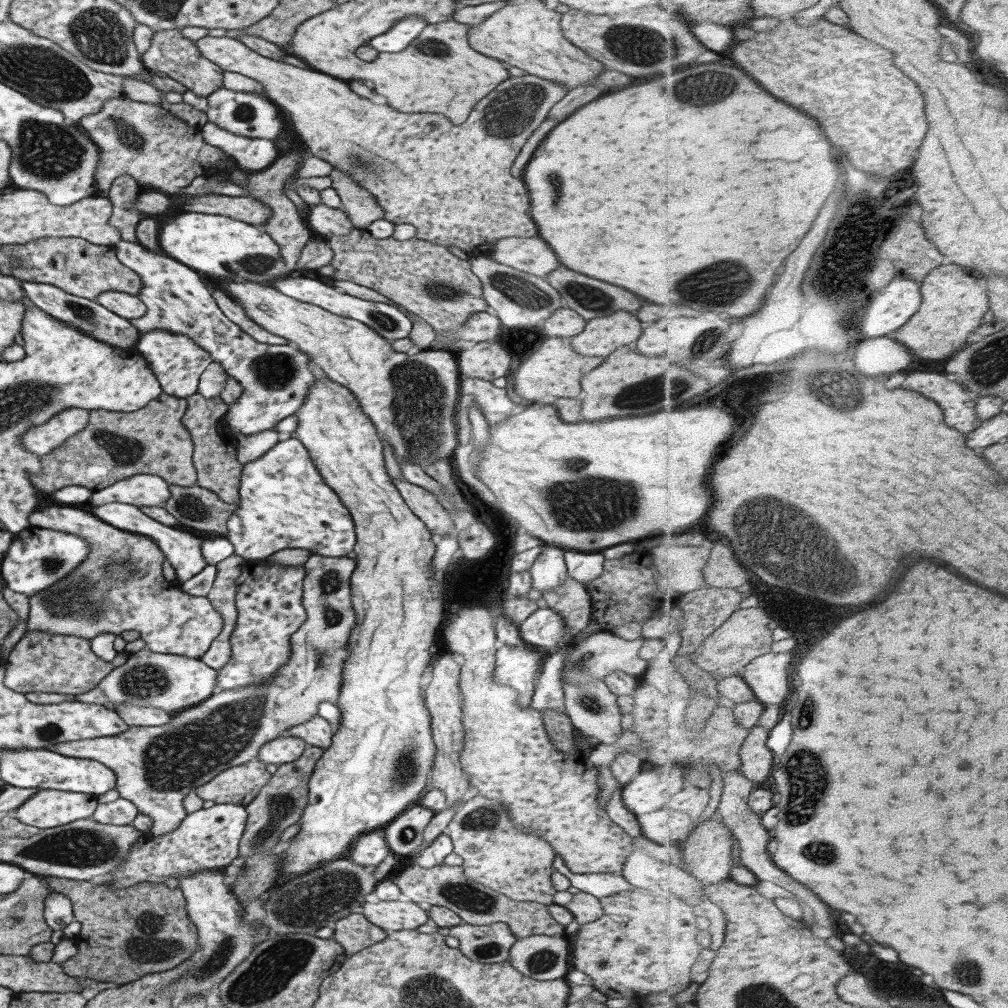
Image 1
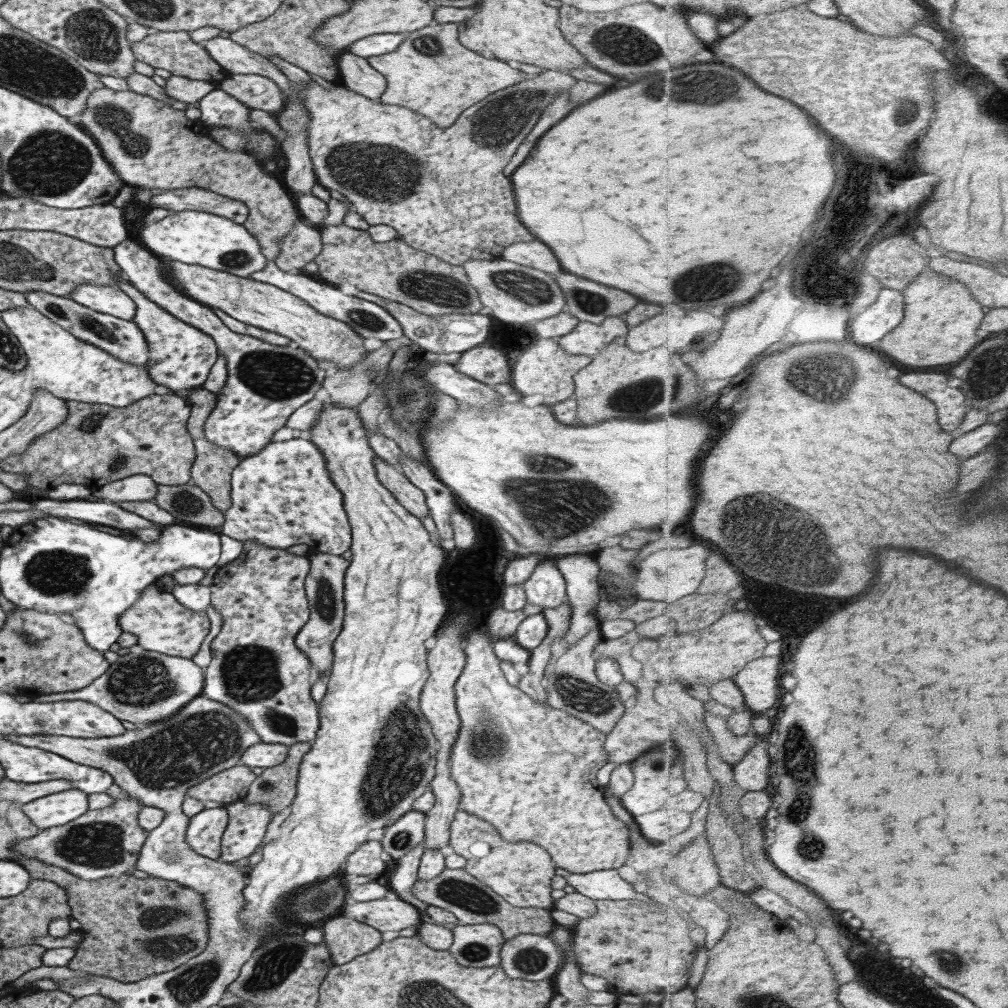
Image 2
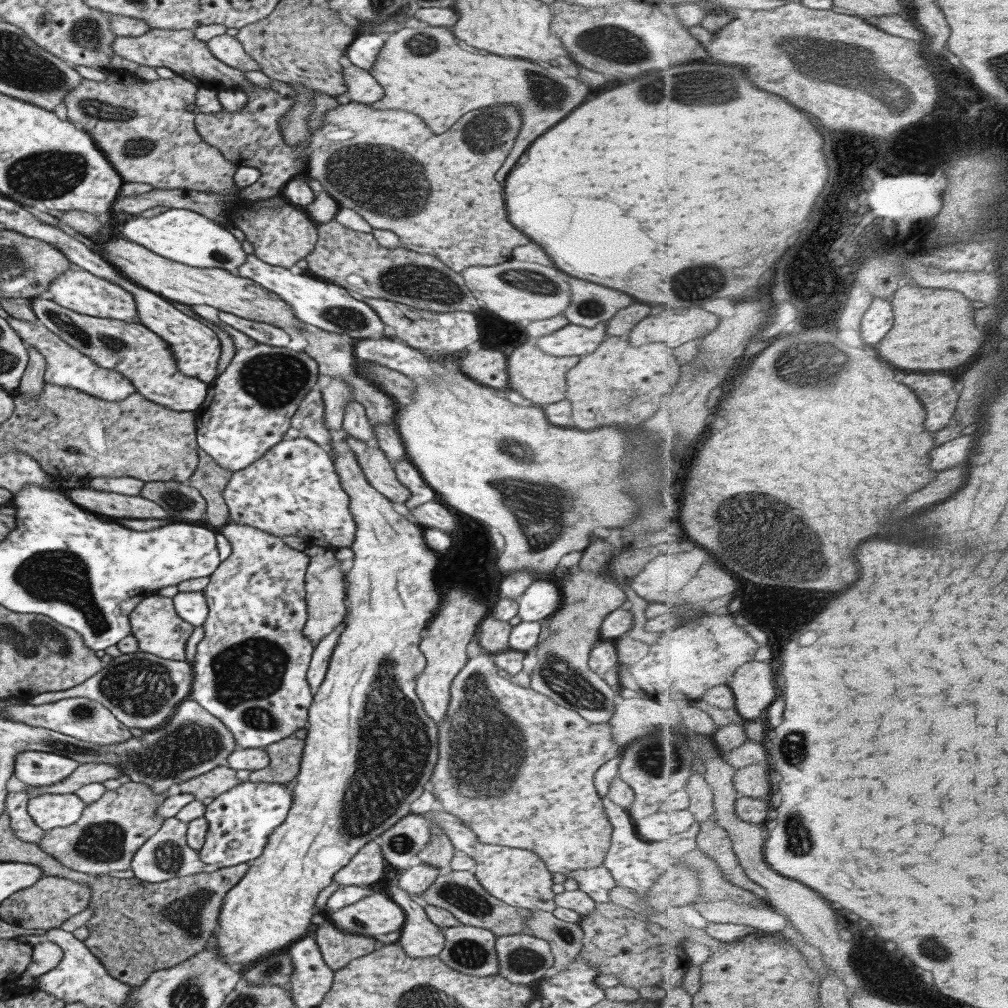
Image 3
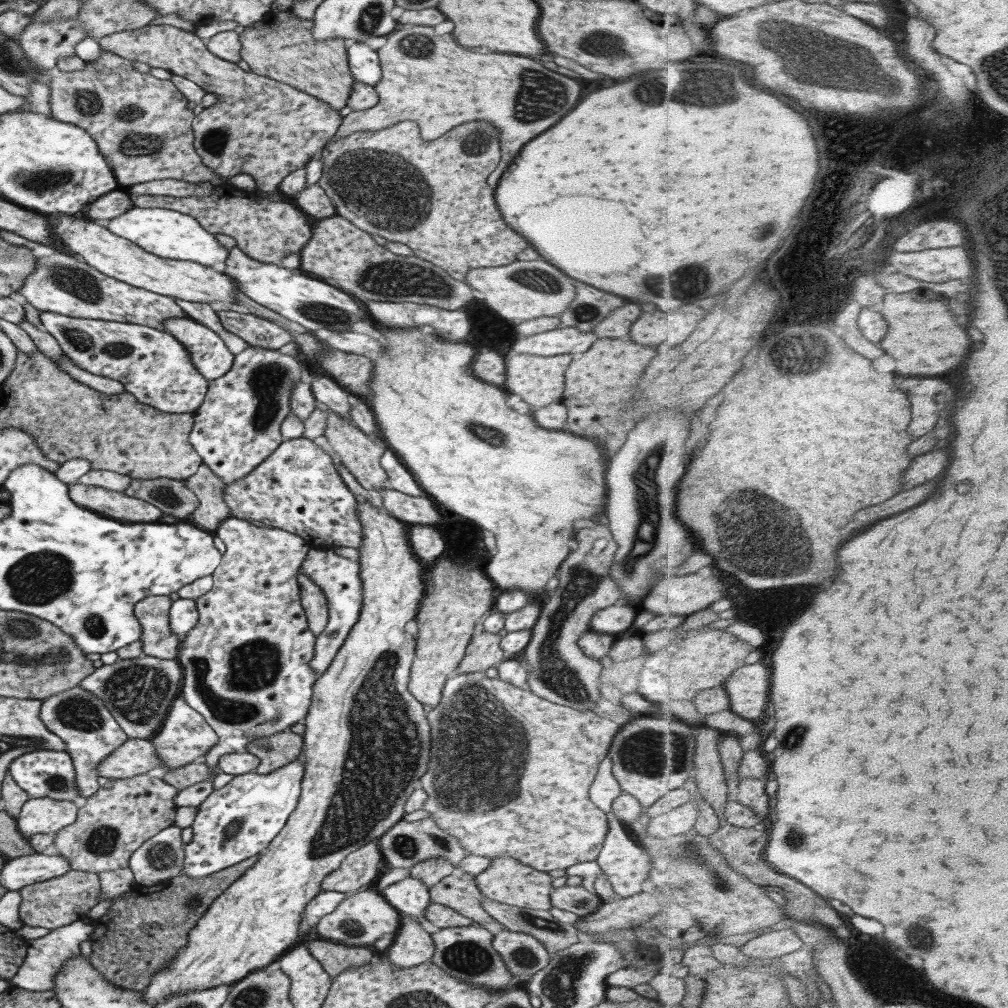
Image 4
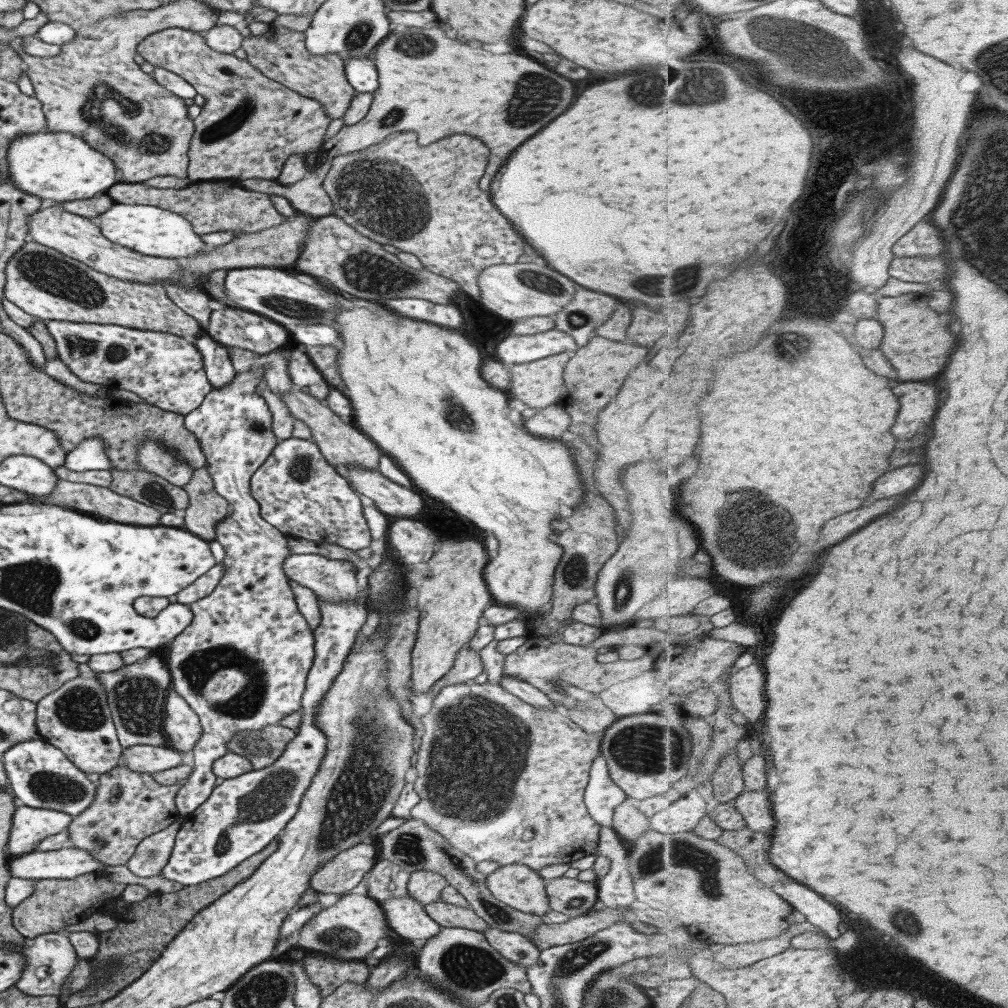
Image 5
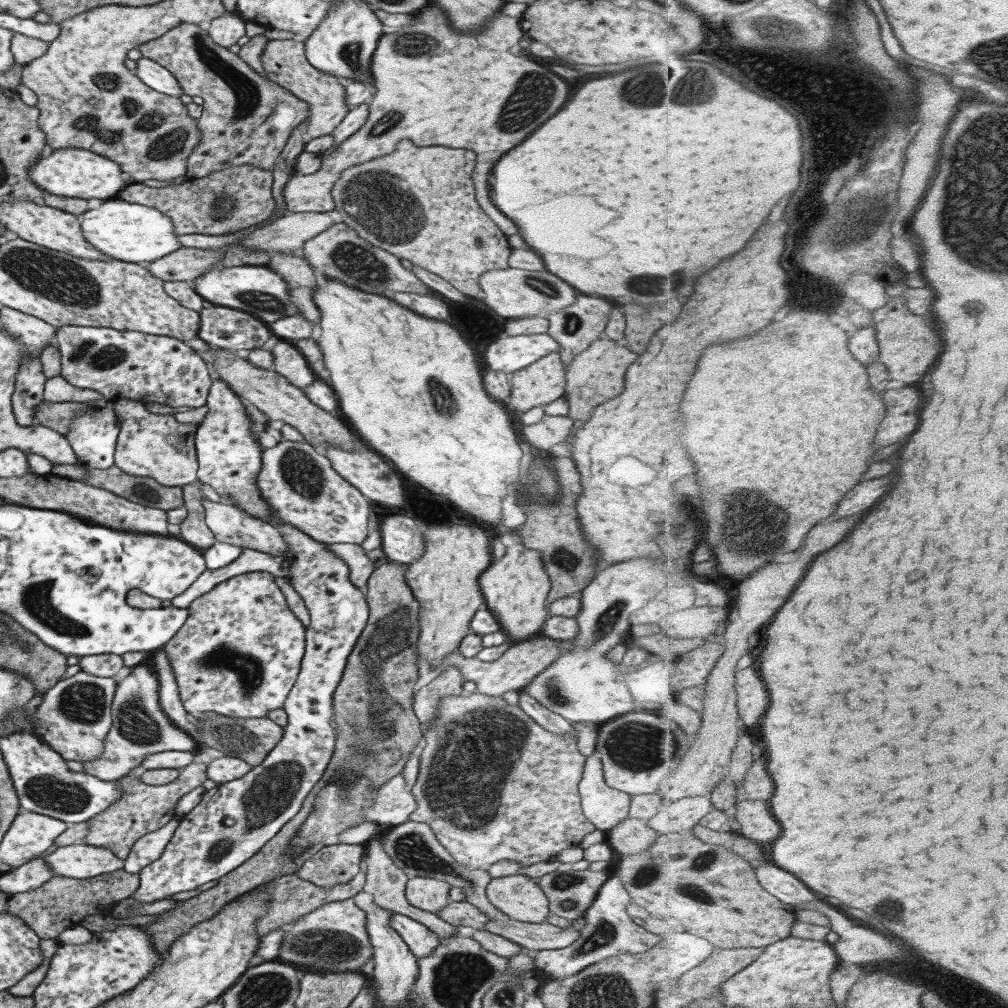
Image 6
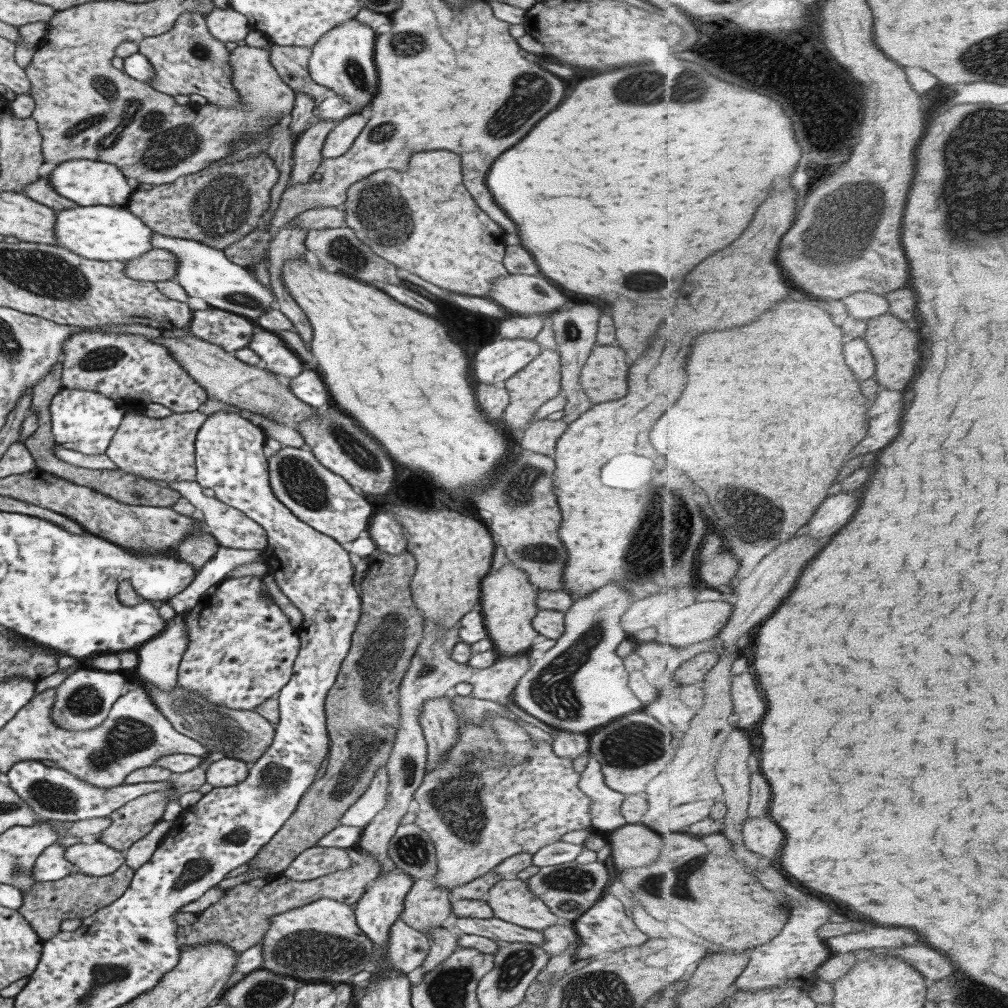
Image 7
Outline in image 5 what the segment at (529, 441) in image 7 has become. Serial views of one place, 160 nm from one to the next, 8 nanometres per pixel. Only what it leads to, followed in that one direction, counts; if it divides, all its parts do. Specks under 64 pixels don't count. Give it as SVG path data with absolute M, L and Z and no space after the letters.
M559 403L535 411L521 422L527 433L542 439L561 439L570 423L566 409Z

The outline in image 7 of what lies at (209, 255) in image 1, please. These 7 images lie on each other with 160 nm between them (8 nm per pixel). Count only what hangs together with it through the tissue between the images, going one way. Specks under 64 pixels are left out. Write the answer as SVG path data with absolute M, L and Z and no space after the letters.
M75 206L56 213L55 225L53 225L53 234L55 234L53 245L59 246L63 250L69 250L77 256L83 256L83 259L87 260L127 262L152 250L151 244L149 244L151 232L143 221L126 206Z

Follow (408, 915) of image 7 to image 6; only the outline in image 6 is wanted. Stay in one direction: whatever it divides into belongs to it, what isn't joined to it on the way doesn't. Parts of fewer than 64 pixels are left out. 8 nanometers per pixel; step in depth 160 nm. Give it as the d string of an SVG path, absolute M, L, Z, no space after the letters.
M414 876L407 879L404 895L411 906L436 914L439 909L449 903L450 887L442 880Z

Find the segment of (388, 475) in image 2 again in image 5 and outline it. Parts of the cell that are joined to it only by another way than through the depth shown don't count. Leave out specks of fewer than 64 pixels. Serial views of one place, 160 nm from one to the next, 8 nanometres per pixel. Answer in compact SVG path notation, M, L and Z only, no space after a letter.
M292 389L282 392L277 396L287 405L289 412L296 418L302 420L311 431L311 438L324 456L324 459L338 471L347 470L348 466L358 466L364 470L376 470L381 451L373 441L370 441L355 426L343 422L322 401L309 396L299 390Z

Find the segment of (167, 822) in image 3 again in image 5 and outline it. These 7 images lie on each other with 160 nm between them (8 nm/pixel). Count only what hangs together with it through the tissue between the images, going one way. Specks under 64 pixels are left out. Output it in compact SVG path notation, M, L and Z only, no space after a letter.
M173 821L167 828L144 837L125 866L139 878L160 874L160 870L167 864L180 825L180 821Z

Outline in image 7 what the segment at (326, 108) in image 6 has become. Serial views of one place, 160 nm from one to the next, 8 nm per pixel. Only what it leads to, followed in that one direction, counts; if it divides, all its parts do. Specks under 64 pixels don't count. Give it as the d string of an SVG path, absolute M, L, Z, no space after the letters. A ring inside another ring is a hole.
M272 44L268 59L278 74L279 80L294 92L308 94L314 101L328 90L317 84L308 73L310 47L279 46ZM315 121L298 135L292 144L292 169L286 188L313 180L314 170L322 159L320 150L323 141L337 123L338 121Z

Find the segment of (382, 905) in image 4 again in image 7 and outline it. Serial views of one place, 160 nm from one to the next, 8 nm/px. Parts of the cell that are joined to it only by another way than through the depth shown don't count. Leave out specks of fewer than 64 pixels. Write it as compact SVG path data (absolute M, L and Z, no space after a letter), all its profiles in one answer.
M320 898L305 906L272 916L269 928L258 943L262 944L263 962L261 969L294 978L293 980L299 983L345 983L353 974L367 970L369 963L375 956L373 943L356 925L353 907L328 898Z

